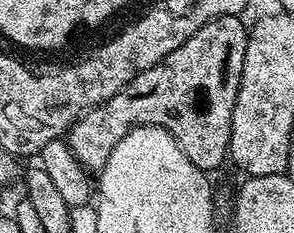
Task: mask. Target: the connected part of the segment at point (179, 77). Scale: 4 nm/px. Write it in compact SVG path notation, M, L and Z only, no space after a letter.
M219 16L216 20L210 20L205 26L201 26L197 30L197 34L193 34L193 38L189 38L181 46L177 46L177 50L173 50L161 62L157 62L149 70L139 72L132 80L127 83L124 88L117 94L113 94L113 98L103 101L95 108L88 108L74 124L71 125L66 133L65 139L67 144L73 150L73 154L77 158L77 162L83 164L88 170L102 170L105 162L109 162L109 154L113 154L113 146L117 146L117 142L121 142L121 138L125 138L125 134L129 134L129 130L140 128L141 126L153 126L163 128L177 142L177 146L185 154L185 158L189 158L189 162L193 162L193 166L197 166L203 172L208 174L214 173L214 168L219 168L228 159L231 150L231 115L233 114L233 106L237 102L237 90L241 82L241 74L243 73L243 63L245 62L245 50L247 49L247 38L249 35L248 25L238 16Z

